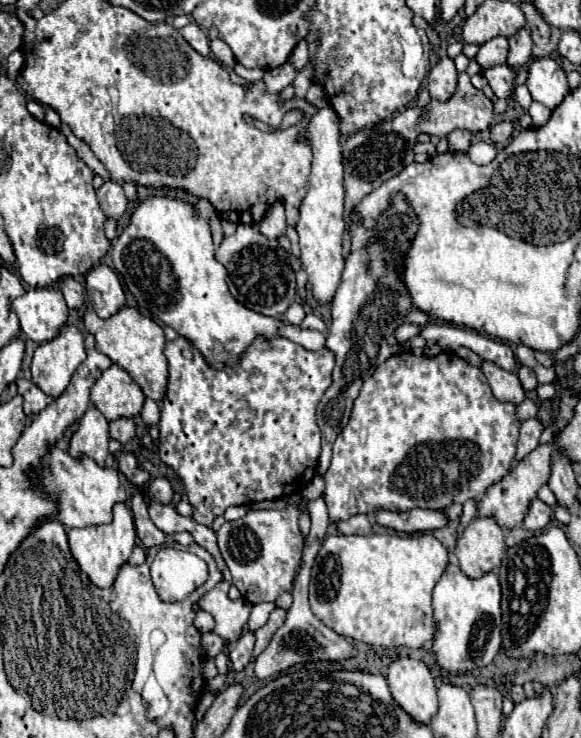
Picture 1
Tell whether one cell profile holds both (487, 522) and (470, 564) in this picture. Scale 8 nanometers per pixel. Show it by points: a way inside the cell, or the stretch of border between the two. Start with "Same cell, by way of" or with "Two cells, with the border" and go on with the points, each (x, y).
Same cell, by way of (478, 547)

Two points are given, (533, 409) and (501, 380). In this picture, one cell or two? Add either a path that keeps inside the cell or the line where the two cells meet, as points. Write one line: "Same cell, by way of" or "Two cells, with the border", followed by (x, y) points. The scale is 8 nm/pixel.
Two cells, with the border (518, 406), (525, 400), (526, 397)

